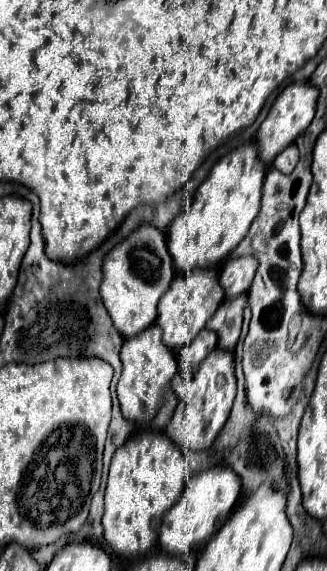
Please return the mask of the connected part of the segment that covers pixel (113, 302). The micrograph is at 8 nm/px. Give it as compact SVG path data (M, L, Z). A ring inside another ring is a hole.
M142 225L118 243L104 259L104 281L100 287L104 305L112 315L116 329L124 337L134 337L156 321L160 297L168 291L174 279L172 257L166 247L166 237L152 225Z

